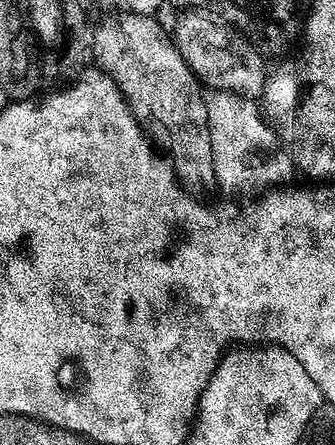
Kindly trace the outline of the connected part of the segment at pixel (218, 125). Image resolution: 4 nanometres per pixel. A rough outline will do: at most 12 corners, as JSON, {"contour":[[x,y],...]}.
{"contour":[[248,98],[208,100],[216,186],[260,196],[295,171]]}

